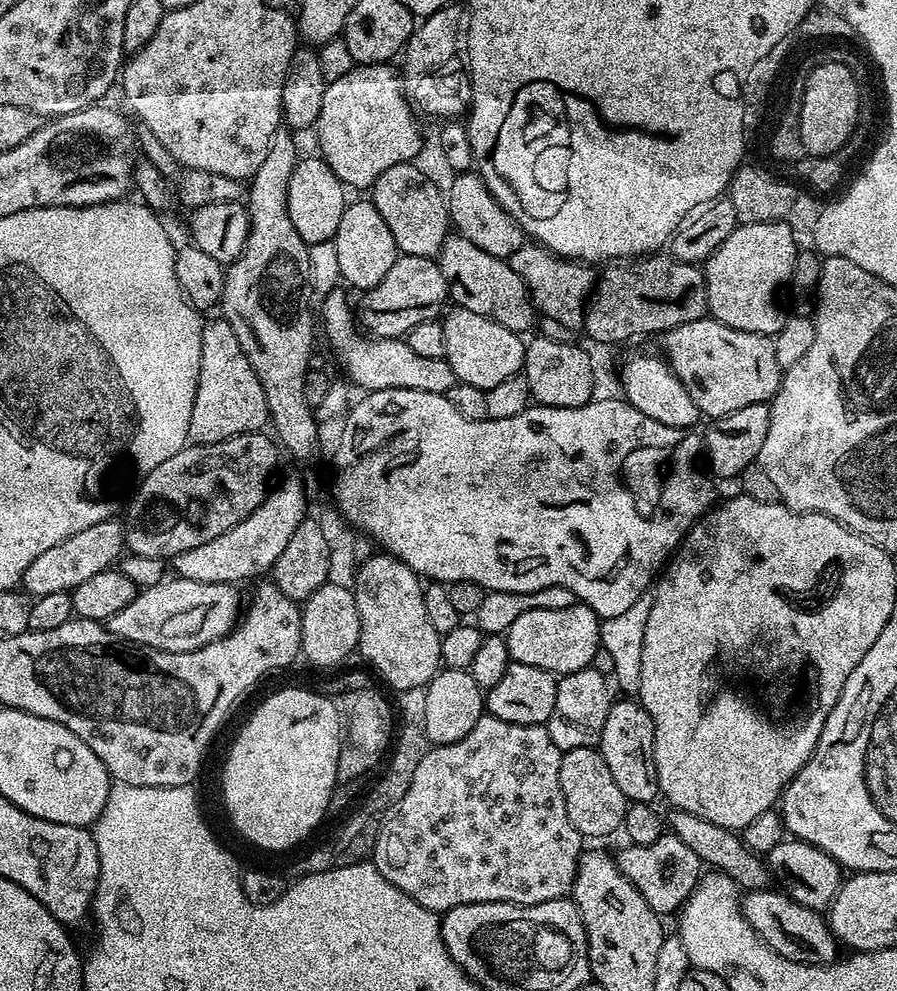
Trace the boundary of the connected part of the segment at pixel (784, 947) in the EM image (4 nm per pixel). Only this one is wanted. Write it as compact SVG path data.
M751 889L741 897L741 912L768 946L787 960L799 964L830 964L839 955L840 944L830 932L827 919L817 909L801 906L783 891Z

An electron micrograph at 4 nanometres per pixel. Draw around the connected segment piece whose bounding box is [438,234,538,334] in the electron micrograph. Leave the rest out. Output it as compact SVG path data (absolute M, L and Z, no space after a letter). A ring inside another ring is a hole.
M449 234L440 247L438 263L455 307L474 310L474 314L482 314L498 322L498 326L506 326L506 330L511 332L528 334L533 331L531 328L537 323L538 313L532 297L528 295L527 286L518 274L514 274L514 270L510 270L507 260L499 260L494 258L494 254L486 254L486 250L478 250L474 242L462 235Z

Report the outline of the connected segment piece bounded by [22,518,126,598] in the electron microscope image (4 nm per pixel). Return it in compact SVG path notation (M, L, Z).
M113 518L94 522L86 530L66 538L66 542L58 542L46 550L46 554L38 554L30 566L26 566L26 574L22 581L23 591L35 598L42 594L58 594L73 592L82 582L94 578L94 574L102 574L113 567L125 555L124 526L119 519Z

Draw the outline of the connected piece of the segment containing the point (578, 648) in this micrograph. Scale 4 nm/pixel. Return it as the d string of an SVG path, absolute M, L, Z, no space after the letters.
M579 602L560 610L528 610L505 634L509 659L516 664L538 666L556 676L589 667L600 650L599 616Z

